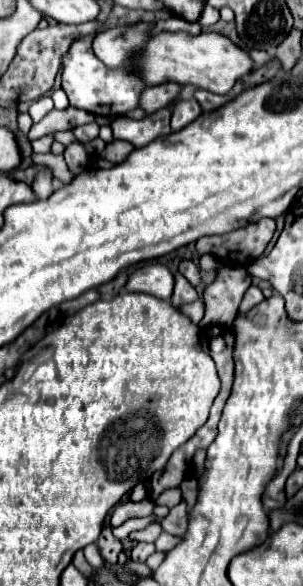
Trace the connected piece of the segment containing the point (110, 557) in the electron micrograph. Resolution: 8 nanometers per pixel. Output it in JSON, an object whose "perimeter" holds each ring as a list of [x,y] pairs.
{"perimeter":[[[103,526],[97,546],[99,546],[99,552],[107,564],[117,564],[117,554],[123,550],[123,544],[117,538],[113,538],[109,526]]]}

